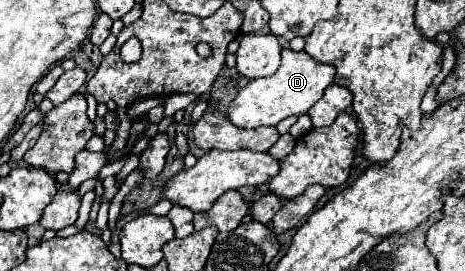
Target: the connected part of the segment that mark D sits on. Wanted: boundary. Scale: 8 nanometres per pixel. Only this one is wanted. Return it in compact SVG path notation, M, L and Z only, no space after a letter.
M290 48L282 50L282 64L278 72L270 78L256 78L250 80L232 100L226 114L232 122L236 122L242 128L258 128L258 126L274 126L280 120L288 116L300 116L306 114L324 94L326 86L334 82L336 68L328 66L324 62L314 60L304 50L294 52Z

